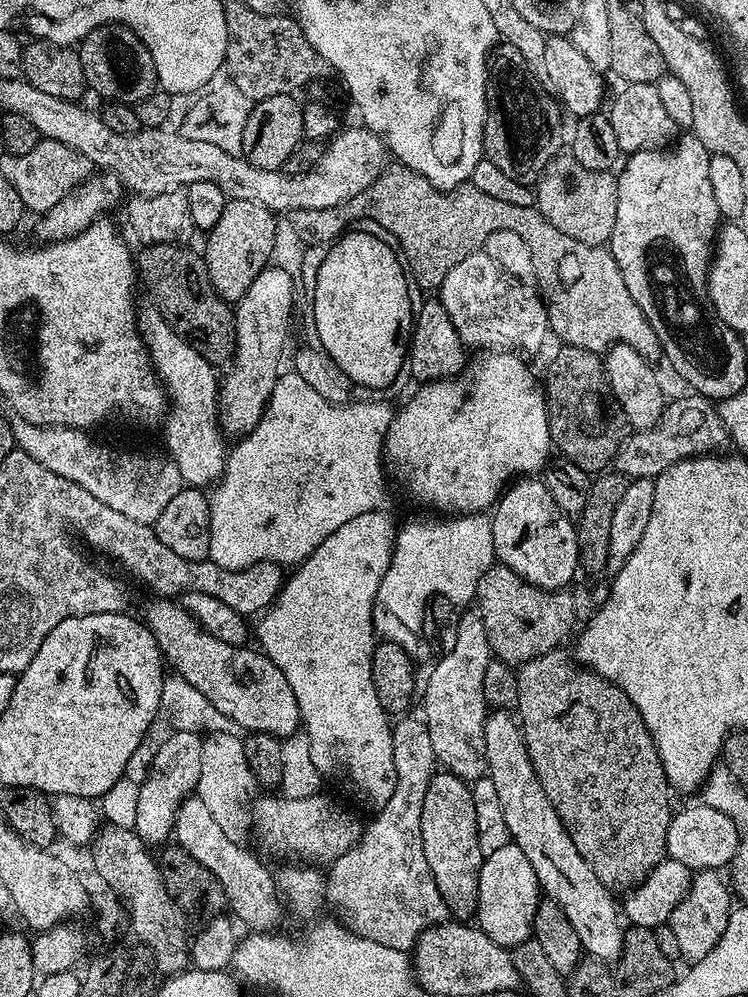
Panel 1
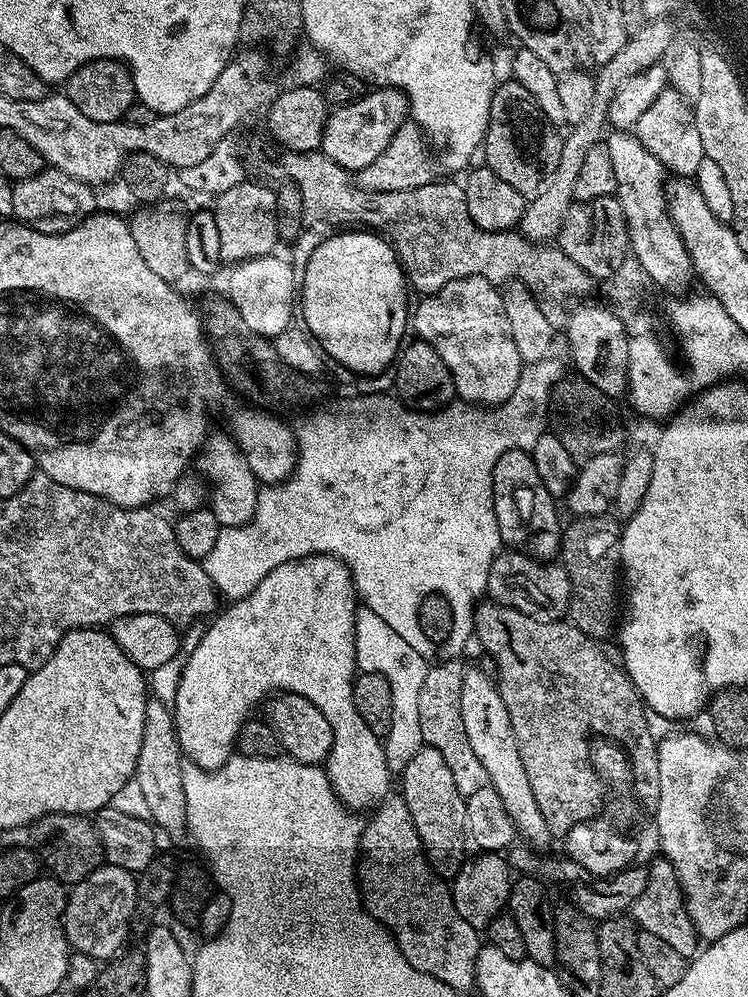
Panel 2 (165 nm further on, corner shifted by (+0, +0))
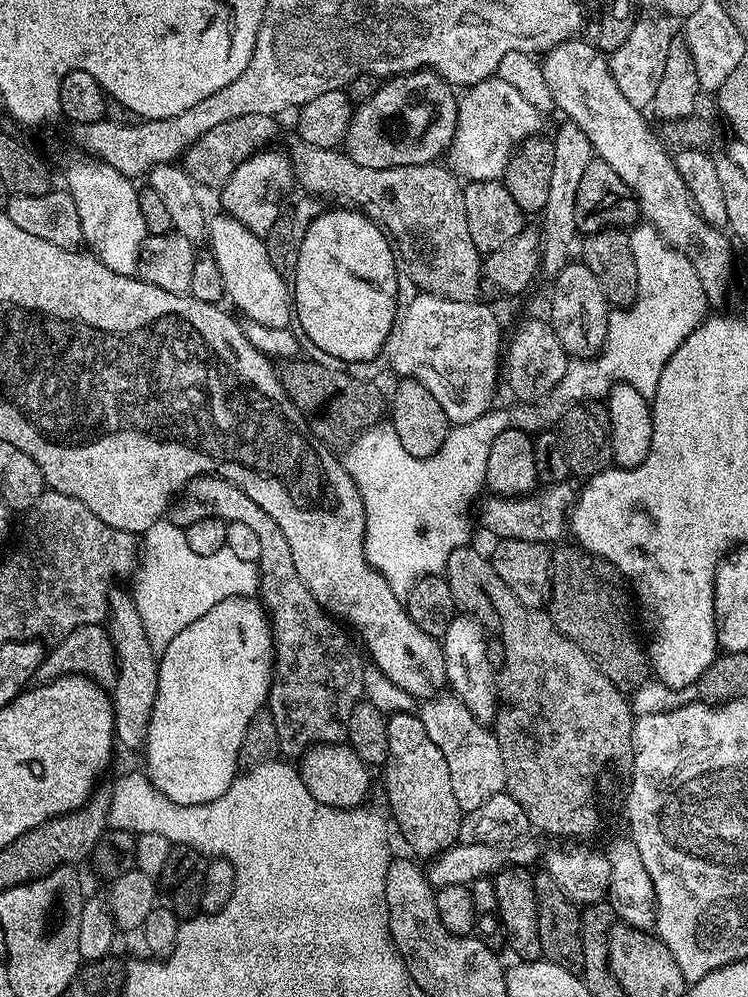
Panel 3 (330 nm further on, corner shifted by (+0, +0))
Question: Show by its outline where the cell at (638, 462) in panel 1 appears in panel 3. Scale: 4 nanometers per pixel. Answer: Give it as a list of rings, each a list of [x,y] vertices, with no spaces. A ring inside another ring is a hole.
[[[568,482],[547,485],[541,496],[536,490],[529,492],[527,496],[489,495],[489,500],[481,499],[478,504],[479,527],[481,524],[486,531],[493,532],[500,540],[529,540],[545,546],[551,545],[551,540],[558,539],[563,532],[565,535],[570,528],[568,519],[578,495],[577,489],[572,489],[570,485]]]

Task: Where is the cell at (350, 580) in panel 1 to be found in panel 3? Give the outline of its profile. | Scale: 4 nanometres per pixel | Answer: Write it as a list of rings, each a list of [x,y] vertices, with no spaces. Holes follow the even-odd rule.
[[[235,596],[210,606],[202,618],[190,622],[174,642],[159,653],[158,694],[148,723],[142,755],[148,763],[146,775],[159,795],[167,800],[205,804],[222,798],[236,780],[242,734],[250,718],[265,707],[272,680],[272,630],[264,605],[252,596]]]

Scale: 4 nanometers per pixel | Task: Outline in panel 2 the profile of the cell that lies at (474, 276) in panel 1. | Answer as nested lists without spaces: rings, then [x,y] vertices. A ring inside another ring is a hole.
[[[481,276],[455,279],[434,293],[425,295],[412,312],[412,328],[415,335],[433,346],[435,352],[446,363],[452,374],[457,397],[465,403],[477,406],[495,407],[510,396],[517,388],[521,376],[523,360],[510,334],[505,302],[501,291],[488,279]]]

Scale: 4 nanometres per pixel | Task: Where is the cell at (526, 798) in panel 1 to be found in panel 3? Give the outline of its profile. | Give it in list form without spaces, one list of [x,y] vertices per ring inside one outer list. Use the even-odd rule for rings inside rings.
[[[457,614],[446,626],[446,634],[442,638],[444,649],[444,665],[446,666],[447,687],[451,695],[458,697],[474,714],[474,718],[482,725],[488,726],[496,719],[498,711],[498,672],[492,669],[492,656],[488,653],[488,640],[484,628],[474,616]]]

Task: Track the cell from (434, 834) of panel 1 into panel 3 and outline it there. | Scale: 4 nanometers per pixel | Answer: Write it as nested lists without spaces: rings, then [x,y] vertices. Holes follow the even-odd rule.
[[[393,712],[391,713],[391,715],[389,715],[387,717],[387,722],[388,722],[388,737],[390,738],[390,750],[388,751],[388,763],[383,765],[382,768],[382,772],[384,772],[384,792],[386,795],[388,795],[388,808],[387,811],[390,813],[391,816],[391,812],[392,811],[392,816],[391,819],[394,821],[395,824],[395,820],[396,819],[396,824],[398,827],[400,827],[400,832],[402,835],[404,835],[404,840],[406,843],[408,843],[408,848],[411,853],[411,855],[413,857],[416,858],[421,858],[420,856],[424,856],[423,858],[431,858],[434,856],[438,856],[440,855],[441,852],[444,852],[447,850],[447,848],[452,847],[453,844],[457,843],[457,841],[459,841],[460,838],[460,817],[462,815],[461,811],[460,811],[460,807],[458,806],[458,798],[454,798],[454,786],[450,786],[450,770],[448,769],[448,767],[446,766],[446,758],[442,758],[442,750],[438,750],[438,746],[434,746],[434,742],[430,742],[430,734],[426,734],[426,726],[422,726],[422,722],[420,721],[419,715],[413,714],[412,712]]]

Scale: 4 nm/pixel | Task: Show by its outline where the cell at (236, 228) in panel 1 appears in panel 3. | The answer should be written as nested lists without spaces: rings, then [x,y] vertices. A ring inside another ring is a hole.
[[[261,150],[252,153],[249,160],[244,160],[242,166],[238,166],[234,174],[230,174],[230,178],[218,192],[220,204],[224,207],[221,209],[238,222],[242,222],[246,230],[250,230],[255,236],[261,238],[282,215],[280,199],[294,188],[292,161],[283,151],[280,152]]]

